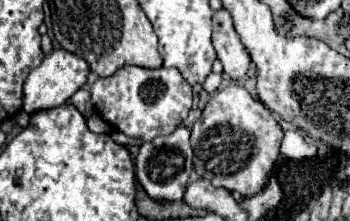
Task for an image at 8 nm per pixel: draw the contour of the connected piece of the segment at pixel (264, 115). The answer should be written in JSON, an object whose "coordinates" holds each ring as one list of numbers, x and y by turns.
{"coordinates":[[226,86,210,98,202,116,192,126,194,170,214,186,228,188,246,198,254,196,268,182,268,174,280,156,282,138,284,130,270,110,254,100,242,86]]}

